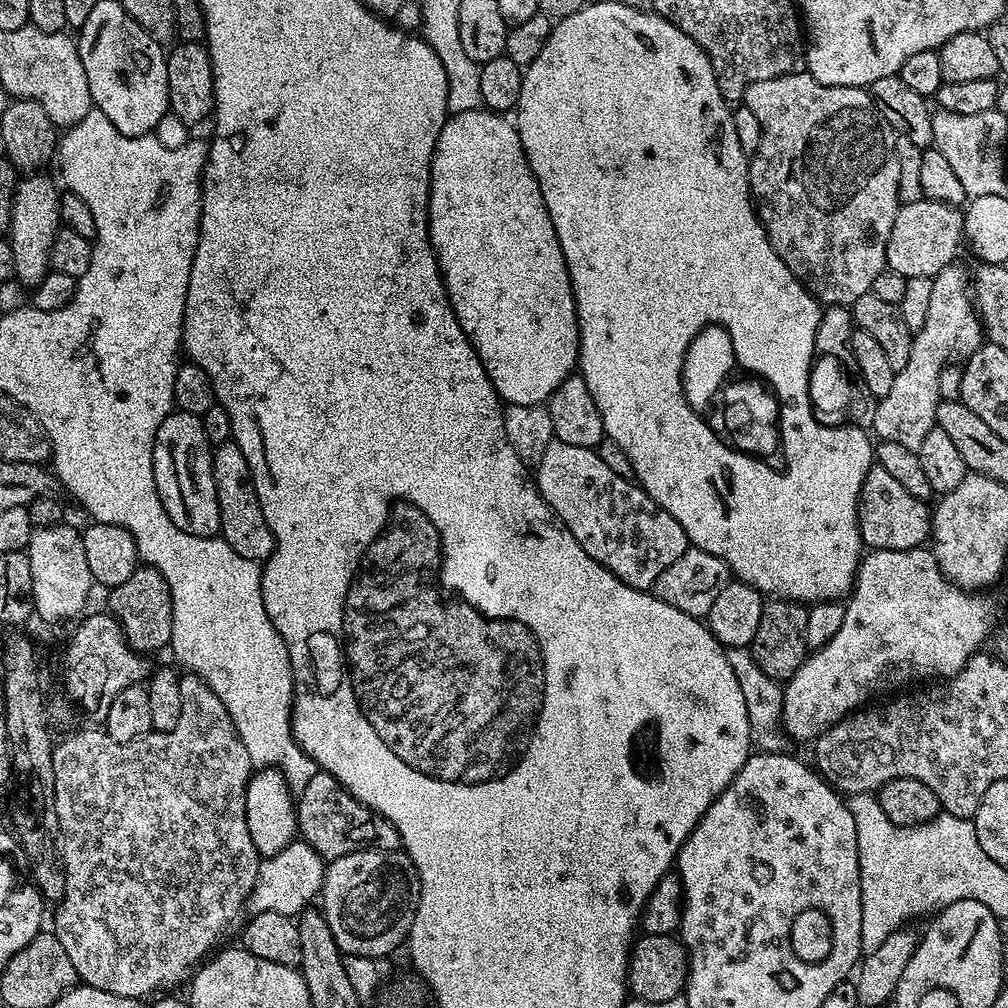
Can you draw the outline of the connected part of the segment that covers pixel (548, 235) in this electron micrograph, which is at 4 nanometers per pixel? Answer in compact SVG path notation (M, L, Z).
M478 107L449 115L447 122L442 126L432 155L432 181L428 195L428 240L432 243L432 249L440 267L440 277L444 280L448 301L452 303L454 314L466 338L474 346L501 401L505 405L543 405L554 394L554 390L562 386L567 376L577 371L580 358L580 327L576 317L576 299L572 293L570 274L566 270L566 258L562 258L562 246L558 246L558 234L554 234L554 222L550 222L550 210L546 210L546 202L542 198L538 178L534 178L530 170L528 159L522 150L522 142L516 133L516 125L507 115Z

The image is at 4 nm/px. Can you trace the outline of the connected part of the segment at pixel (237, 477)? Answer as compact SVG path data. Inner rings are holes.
M234 442L215 445L212 454L212 473L220 511L220 536L235 552L242 554L242 558L250 558L257 562L267 560L276 551L276 543L262 514L262 506L258 502L246 454L242 454L242 450L238 450Z

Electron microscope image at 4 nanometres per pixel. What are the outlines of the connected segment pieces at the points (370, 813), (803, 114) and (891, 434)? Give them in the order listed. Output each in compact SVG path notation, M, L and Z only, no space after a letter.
M317 770L314 778L306 785L306 790L298 793L296 806L296 826L299 835L319 854L325 862L342 858L346 854L378 850L394 852L401 847L398 830L374 809L358 802L344 789L329 772Z
M807 70L795 72L789 76L766 78L762 82L754 82L744 92L743 107L754 110L758 123L762 126L762 146L750 158L748 165L748 188L752 191L752 198L756 215L760 224L768 232L770 246L786 262L786 266L797 276L804 287L816 297L821 305L842 304L851 306L862 298L862 294L872 291L874 278L882 274L888 267L886 262L886 242L890 242L890 230L894 230L894 218L900 209L900 195L898 194L898 154L896 153L896 133L889 128L886 118L872 101L872 93L868 88L854 86L826 86L818 82Z
M953 262L932 277L934 290L930 297L930 311L926 314L926 322L922 322L922 330L912 337L910 362L897 372L890 394L879 397L876 405L870 428L873 433L877 432L880 440L898 442L898 446L919 450L922 438L937 427L936 411L941 401L939 375L948 365L963 361L977 352L985 339L980 313L974 303L974 292L970 287L970 272L958 265Z

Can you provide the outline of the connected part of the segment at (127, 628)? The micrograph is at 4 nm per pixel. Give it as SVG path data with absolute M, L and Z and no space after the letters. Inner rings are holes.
M138 566L122 586L114 586L107 593L107 611L116 617L120 629L128 639L128 645L141 654L149 654L155 648L167 649L172 643L172 595L166 578L157 568Z

